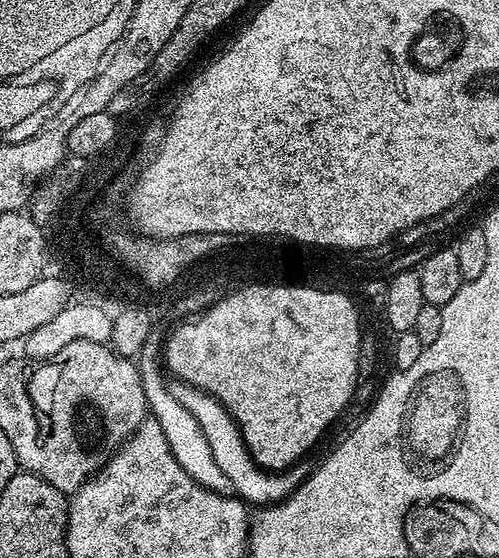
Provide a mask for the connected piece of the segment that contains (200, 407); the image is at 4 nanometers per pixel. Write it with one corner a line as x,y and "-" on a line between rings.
171,377
166,380
166,384
169,393
173,393
173,397
177,397
177,401
181,401
181,405
185,405
185,409
189,409
189,413
193,413
193,417
197,417
197,425
201,425
205,438
209,440
209,450
212,451
218,467
224,471
225,477
229,477
229,481
233,481
235,495
238,498
251,505
254,503
270,505
278,503
280,499
285,499
291,492
296,491
299,486
295,483
295,475
289,474
287,470
282,473
269,471
255,462
255,458
245,445
243,434
239,432
239,424
215,400
214,395
189,385
184,379

